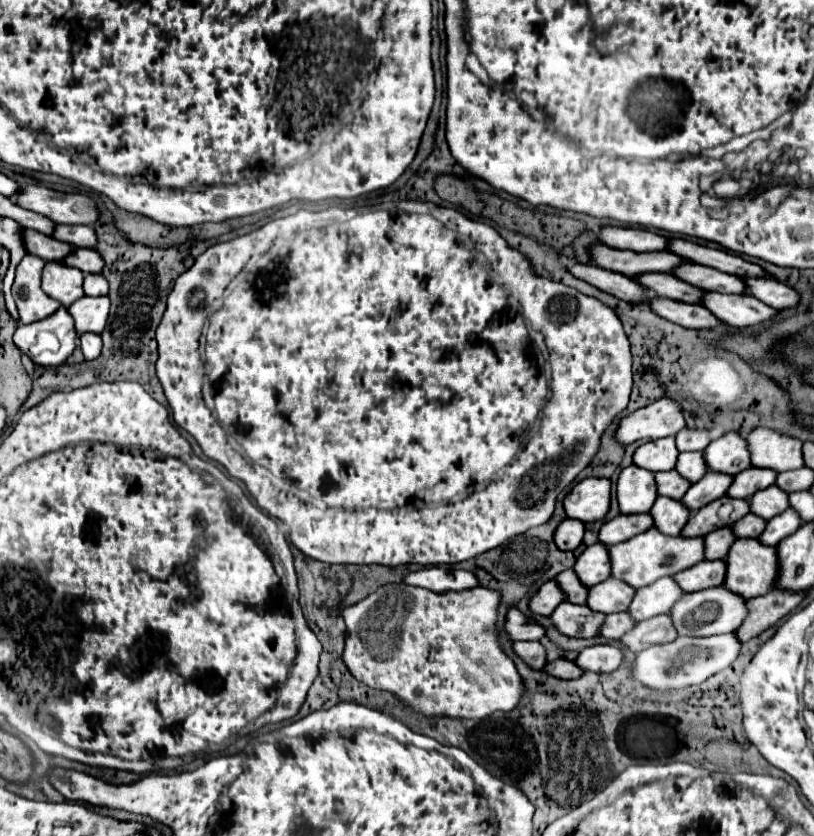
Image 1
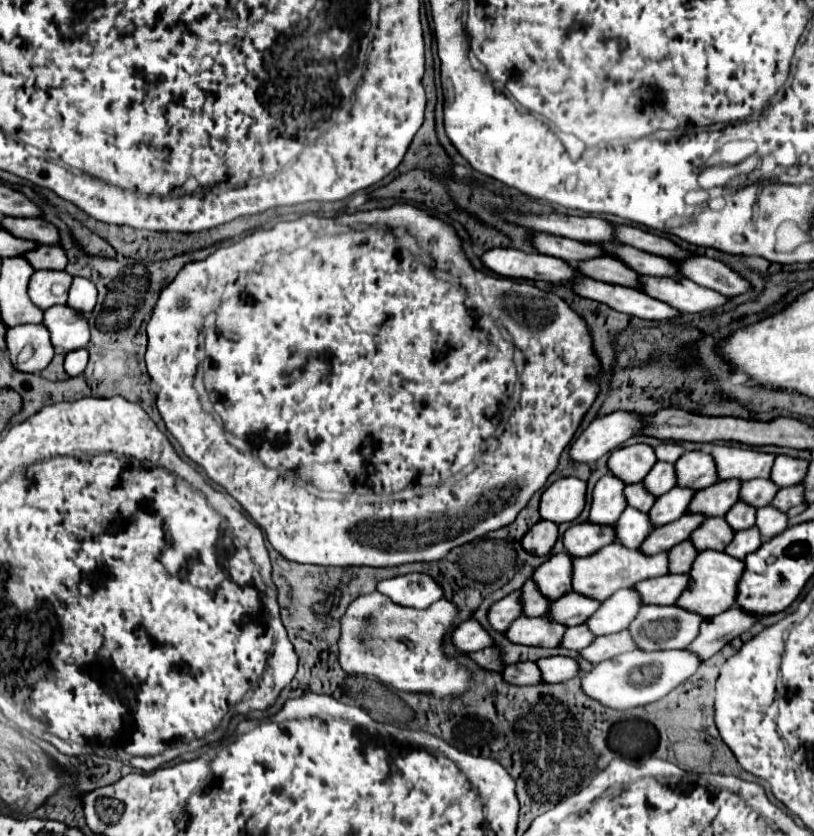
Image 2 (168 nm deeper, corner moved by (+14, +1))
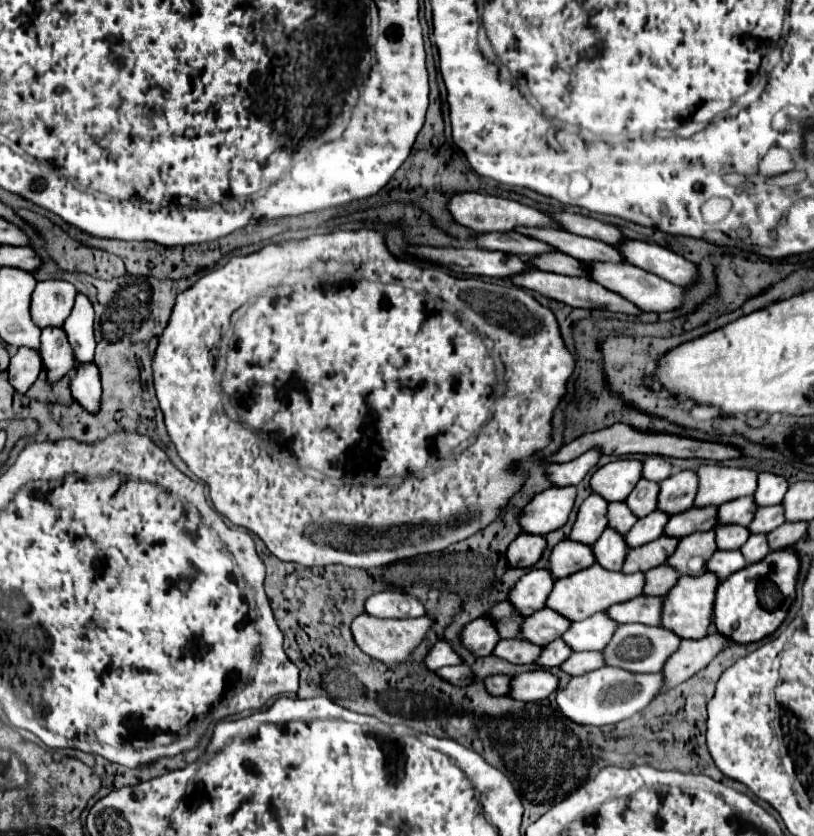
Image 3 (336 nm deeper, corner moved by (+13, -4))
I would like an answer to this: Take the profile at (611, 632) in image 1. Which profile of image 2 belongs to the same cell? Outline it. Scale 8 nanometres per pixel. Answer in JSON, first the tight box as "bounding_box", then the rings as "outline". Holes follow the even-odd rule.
{"bounding_box":[561,622,595,650],"outline":[[[585,622],[585,624],[581,624],[581,626],[569,628],[569,630],[565,632],[565,638],[563,638],[561,646],[571,648],[571,650],[583,650],[583,648],[587,648],[587,646],[593,642],[593,638],[595,638],[595,634],[589,630],[589,626],[587,626],[587,622]]]}

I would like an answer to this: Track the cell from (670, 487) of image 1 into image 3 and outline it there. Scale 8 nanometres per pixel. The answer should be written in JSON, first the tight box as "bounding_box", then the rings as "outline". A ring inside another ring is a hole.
{"bounding_box":[608,503,636,533],"outline":[[[610,503],[608,505],[608,527],[614,529],[616,533],[626,533],[630,527],[636,523],[634,515],[630,515],[630,509],[626,503]]]}

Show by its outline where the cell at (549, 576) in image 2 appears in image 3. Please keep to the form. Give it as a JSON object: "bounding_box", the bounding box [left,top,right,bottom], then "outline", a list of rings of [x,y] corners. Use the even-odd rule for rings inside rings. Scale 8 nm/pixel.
{"bounding_box":[508,569,554,617],"outline":[[[532,569],[512,587],[508,601],[518,615],[528,617],[546,605],[546,595],[550,595],[552,585],[554,579],[546,569]]]}

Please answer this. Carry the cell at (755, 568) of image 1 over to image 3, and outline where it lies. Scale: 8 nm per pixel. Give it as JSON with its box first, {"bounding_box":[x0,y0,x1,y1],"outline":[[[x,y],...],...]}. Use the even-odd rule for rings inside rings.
{"bounding_box":[662,573,718,639],"outline":[[[704,573],[700,577],[678,577],[678,583],[666,593],[664,601],[662,601],[662,627],[676,633],[680,639],[702,639],[708,635],[708,627],[712,625],[712,607],[714,607],[714,595],[716,595],[716,587],[718,587],[718,579],[716,575]]]}

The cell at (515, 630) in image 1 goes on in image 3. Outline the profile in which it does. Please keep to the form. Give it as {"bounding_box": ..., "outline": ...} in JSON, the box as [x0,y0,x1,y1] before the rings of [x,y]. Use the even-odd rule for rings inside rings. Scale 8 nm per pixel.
{"bounding_box":[424,641,460,671],"outline":[[[438,641],[430,651],[428,655],[424,657],[424,667],[428,671],[436,671],[440,667],[446,667],[446,665],[458,665],[460,663],[460,657],[454,653],[454,649],[446,643],[446,641]]]}

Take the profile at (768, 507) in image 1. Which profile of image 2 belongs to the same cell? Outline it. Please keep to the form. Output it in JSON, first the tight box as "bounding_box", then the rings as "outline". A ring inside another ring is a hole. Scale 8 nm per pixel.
{"bounding_box":[725,500,757,532],"outline":[[[739,500],[729,508],[729,512],[725,514],[725,520],[737,532],[737,530],[745,530],[745,528],[753,526],[755,524],[755,514],[757,514],[757,510],[751,504]]]}

